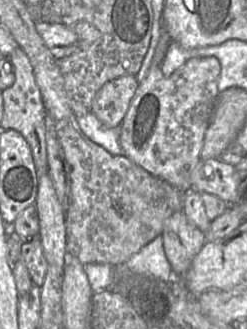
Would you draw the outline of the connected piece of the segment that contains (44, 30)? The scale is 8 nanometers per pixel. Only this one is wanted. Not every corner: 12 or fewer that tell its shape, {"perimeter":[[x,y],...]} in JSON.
{"perimeter":[[62,22],[36,29],[60,60],[77,50],[78,37]]}

